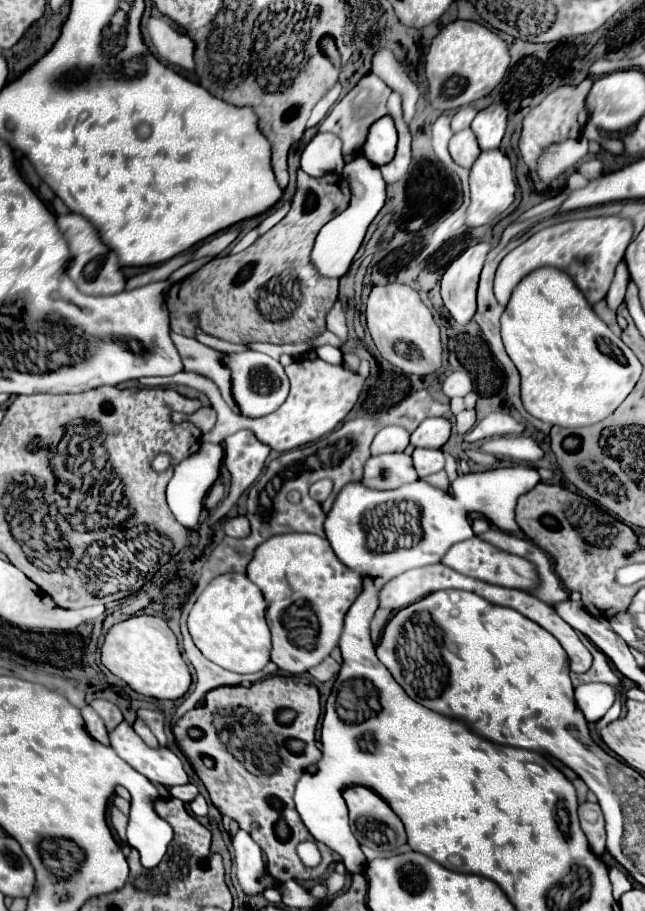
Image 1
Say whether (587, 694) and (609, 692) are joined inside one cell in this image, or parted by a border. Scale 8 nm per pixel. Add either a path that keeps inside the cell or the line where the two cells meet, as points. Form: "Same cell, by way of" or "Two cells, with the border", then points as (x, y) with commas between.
Same cell, by way of (598, 696)

